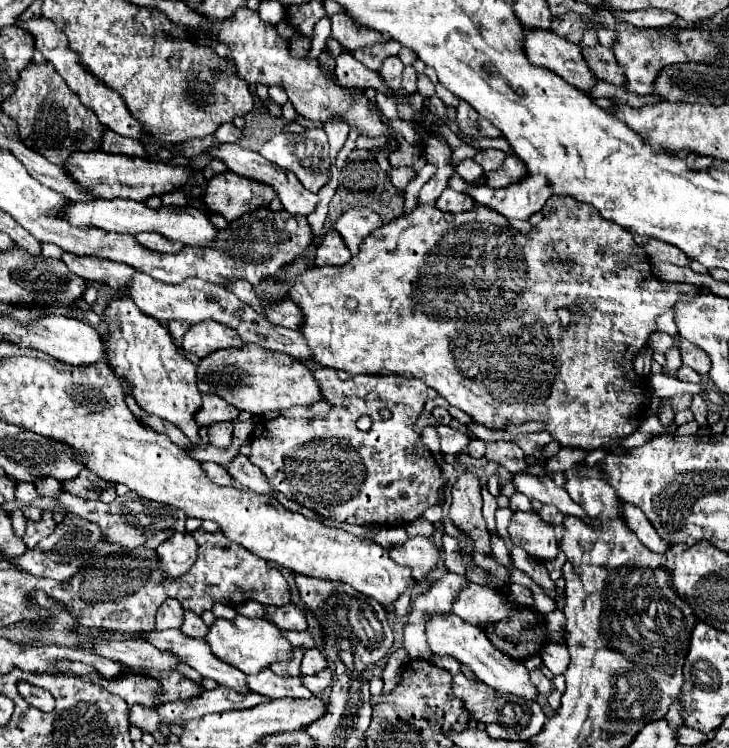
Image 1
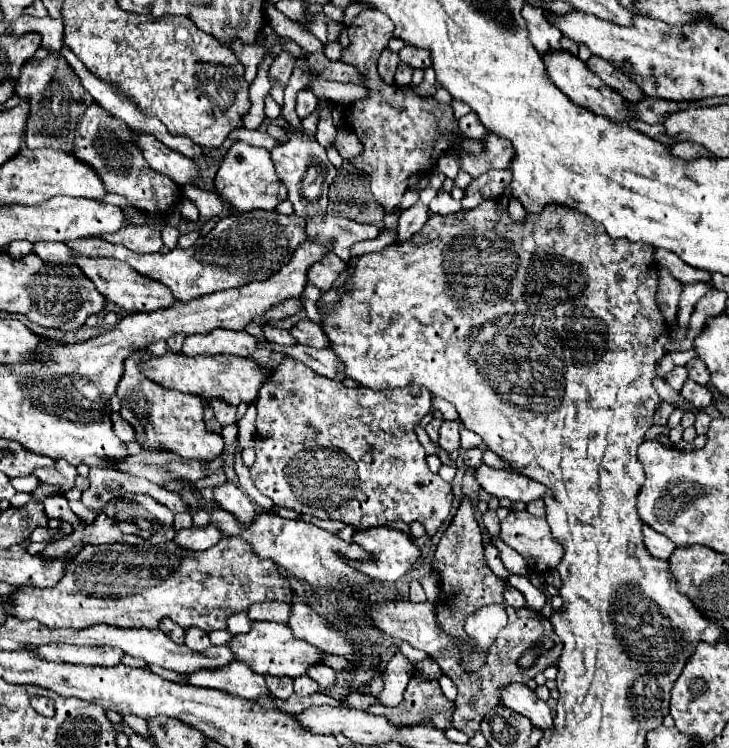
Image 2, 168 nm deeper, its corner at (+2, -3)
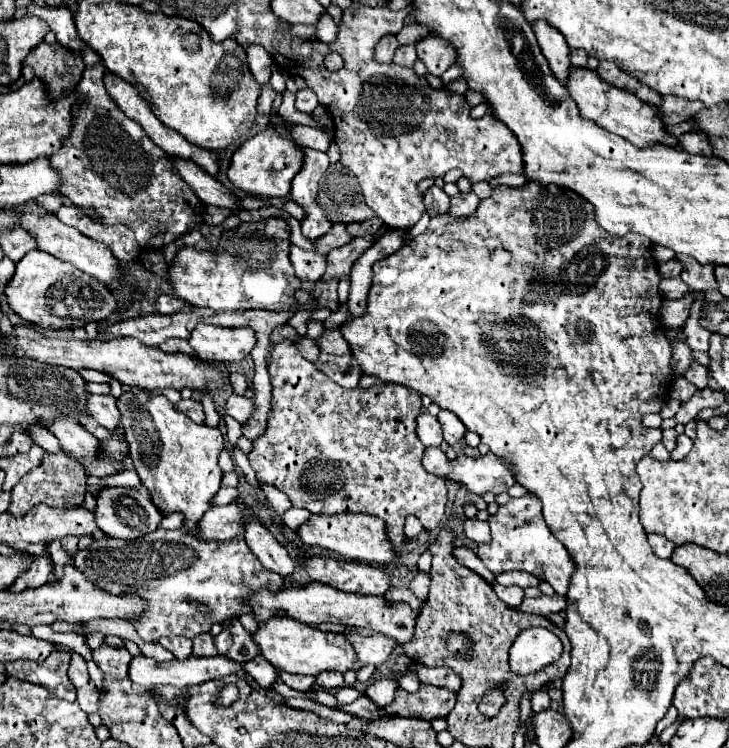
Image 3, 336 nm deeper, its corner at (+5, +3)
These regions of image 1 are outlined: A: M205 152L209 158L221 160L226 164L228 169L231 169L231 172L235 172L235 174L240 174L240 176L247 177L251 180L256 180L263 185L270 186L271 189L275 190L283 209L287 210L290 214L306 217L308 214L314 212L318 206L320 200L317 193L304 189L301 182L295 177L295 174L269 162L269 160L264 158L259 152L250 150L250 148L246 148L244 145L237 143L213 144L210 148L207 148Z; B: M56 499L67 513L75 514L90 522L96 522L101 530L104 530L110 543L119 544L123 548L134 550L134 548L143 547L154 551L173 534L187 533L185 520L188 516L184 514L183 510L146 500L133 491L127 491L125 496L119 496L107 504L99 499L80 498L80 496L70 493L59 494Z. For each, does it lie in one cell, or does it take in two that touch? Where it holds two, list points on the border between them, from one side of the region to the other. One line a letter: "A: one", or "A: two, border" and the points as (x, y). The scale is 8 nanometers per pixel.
A: one
B: one

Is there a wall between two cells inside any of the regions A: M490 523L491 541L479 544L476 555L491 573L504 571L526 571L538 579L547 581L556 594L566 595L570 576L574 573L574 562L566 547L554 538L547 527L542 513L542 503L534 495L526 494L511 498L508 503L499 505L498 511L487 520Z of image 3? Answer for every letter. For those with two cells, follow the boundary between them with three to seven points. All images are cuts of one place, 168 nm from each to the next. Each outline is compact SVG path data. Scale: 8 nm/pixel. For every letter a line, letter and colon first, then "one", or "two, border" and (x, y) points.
A: one

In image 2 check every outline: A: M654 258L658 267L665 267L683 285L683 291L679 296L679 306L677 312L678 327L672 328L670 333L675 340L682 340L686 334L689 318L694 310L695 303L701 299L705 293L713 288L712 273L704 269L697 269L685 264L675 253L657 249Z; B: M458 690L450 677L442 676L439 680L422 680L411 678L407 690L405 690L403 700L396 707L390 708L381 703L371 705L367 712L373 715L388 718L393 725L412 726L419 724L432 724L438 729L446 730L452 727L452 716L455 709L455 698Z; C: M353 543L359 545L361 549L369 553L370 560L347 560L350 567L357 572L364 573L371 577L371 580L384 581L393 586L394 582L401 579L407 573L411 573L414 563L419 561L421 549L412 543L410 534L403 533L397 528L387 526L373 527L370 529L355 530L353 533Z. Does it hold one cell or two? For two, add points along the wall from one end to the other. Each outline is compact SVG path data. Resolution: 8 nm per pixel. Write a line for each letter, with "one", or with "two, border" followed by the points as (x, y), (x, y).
A: two, border (711, 284), (700, 282), (683, 285)
B: two, border (438, 680), (437, 684), (441, 691), (454, 702)
C: one

